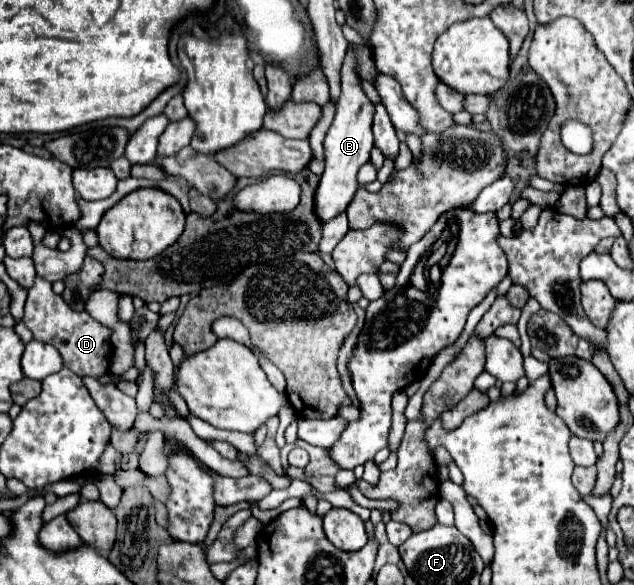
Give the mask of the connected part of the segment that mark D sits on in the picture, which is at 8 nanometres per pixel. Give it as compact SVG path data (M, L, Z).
M36 276L34 286L28 290L28 300L24 308L24 324L34 334L34 340L52 344L68 370L72 370L78 376L102 376L108 372L110 366L110 330L96 322L88 312L72 310L62 296L56 296L52 292L52 284L40 276Z

